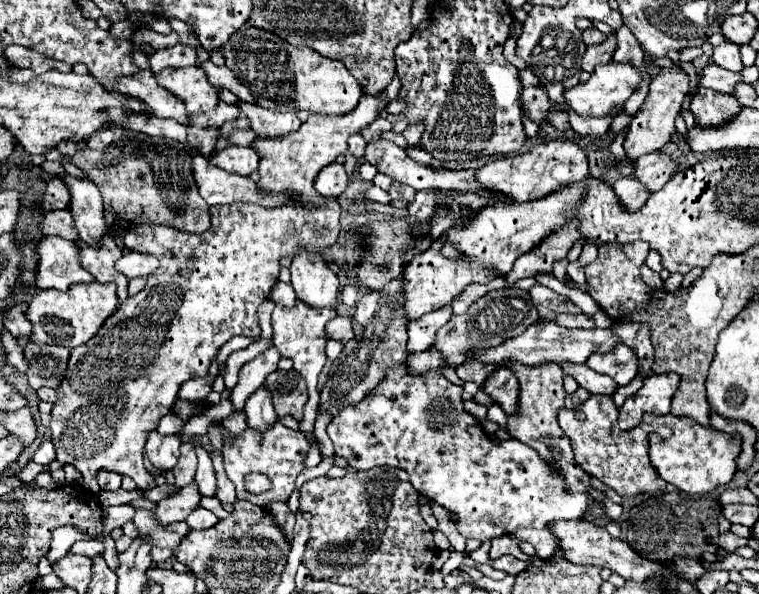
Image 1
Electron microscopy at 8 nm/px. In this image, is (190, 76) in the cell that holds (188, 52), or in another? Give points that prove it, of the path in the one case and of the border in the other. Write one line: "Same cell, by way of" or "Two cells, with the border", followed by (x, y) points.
Two cells, with the border (154, 74), (158, 73), (159, 71), (162, 71), (163, 69), (168, 68), (180, 69), (185, 67), (196, 66)

